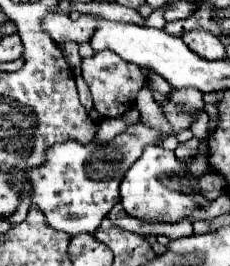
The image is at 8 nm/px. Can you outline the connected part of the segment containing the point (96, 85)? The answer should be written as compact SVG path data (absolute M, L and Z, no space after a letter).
M100 51L94 53L90 59L82 59L82 77L92 93L94 109L102 117L118 117L126 113L136 103L136 95L146 83L146 77L138 65L126 63L124 59L120 59L110 51Z

